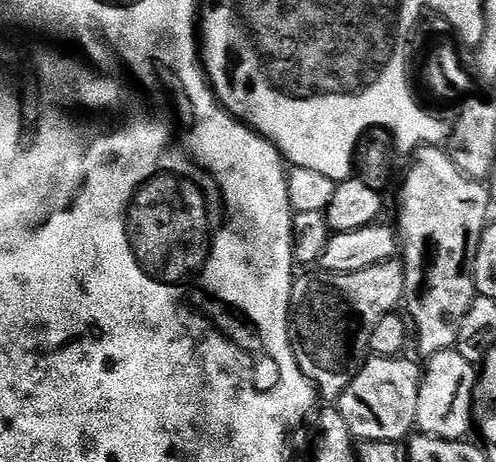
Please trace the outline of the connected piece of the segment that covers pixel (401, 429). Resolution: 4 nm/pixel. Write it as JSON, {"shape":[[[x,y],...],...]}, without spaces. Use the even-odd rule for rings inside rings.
{"shape":[[[374,355],[358,371],[358,375],[339,395],[336,409],[348,421],[348,429],[358,441],[388,441],[402,443],[415,434],[418,426],[418,406],[420,405],[420,385],[424,374],[421,366],[417,367],[407,357],[396,355]]]}

